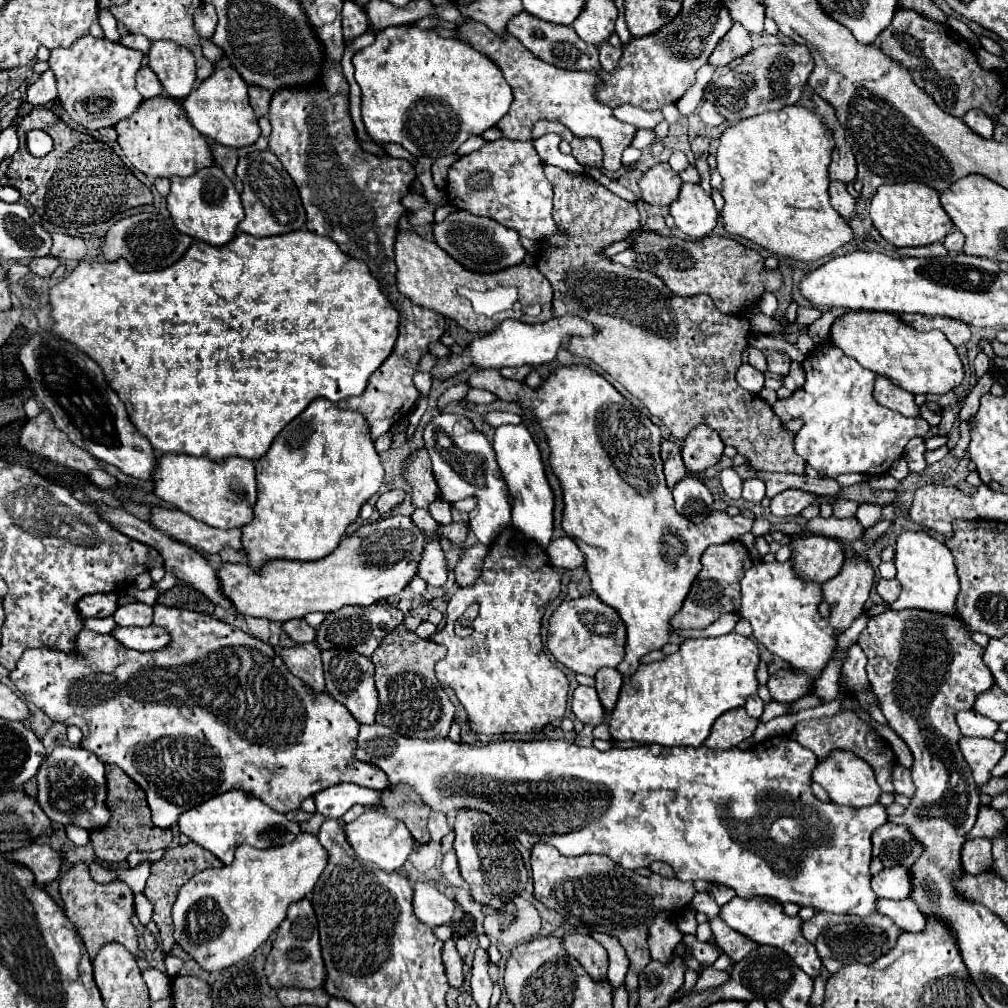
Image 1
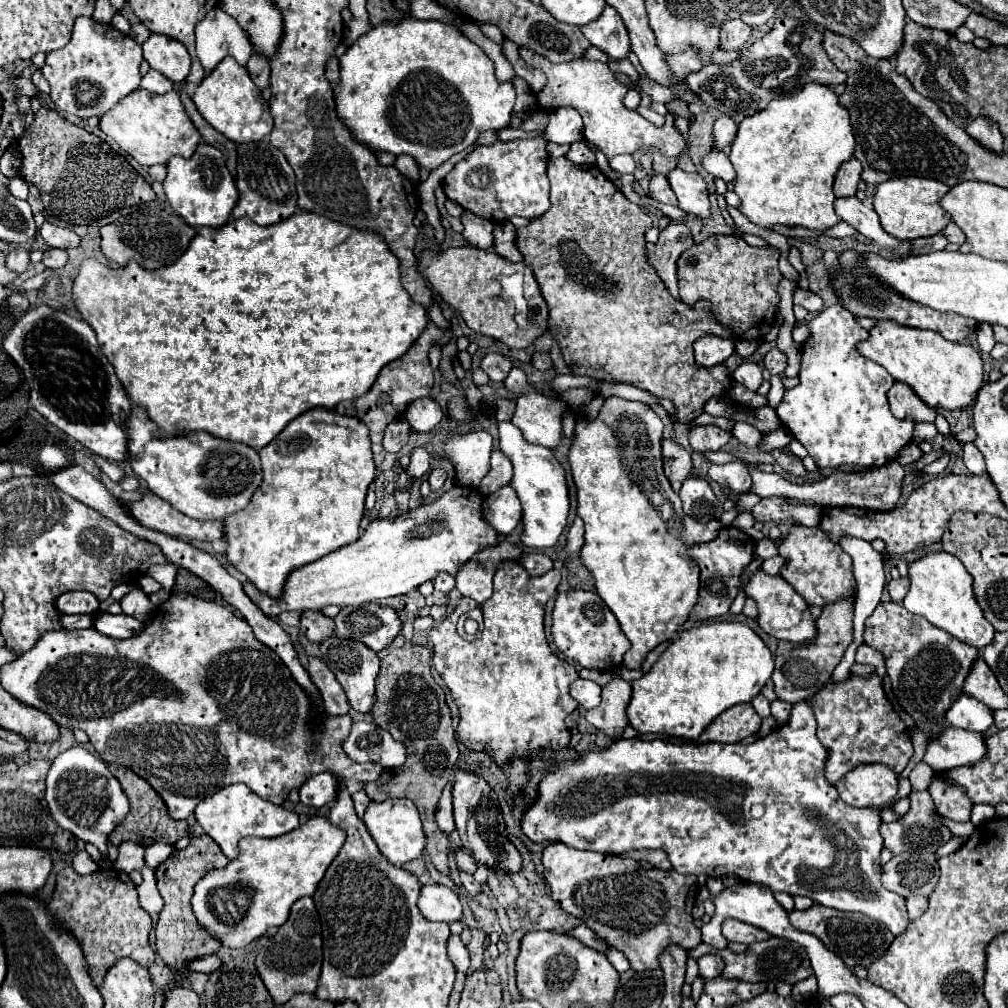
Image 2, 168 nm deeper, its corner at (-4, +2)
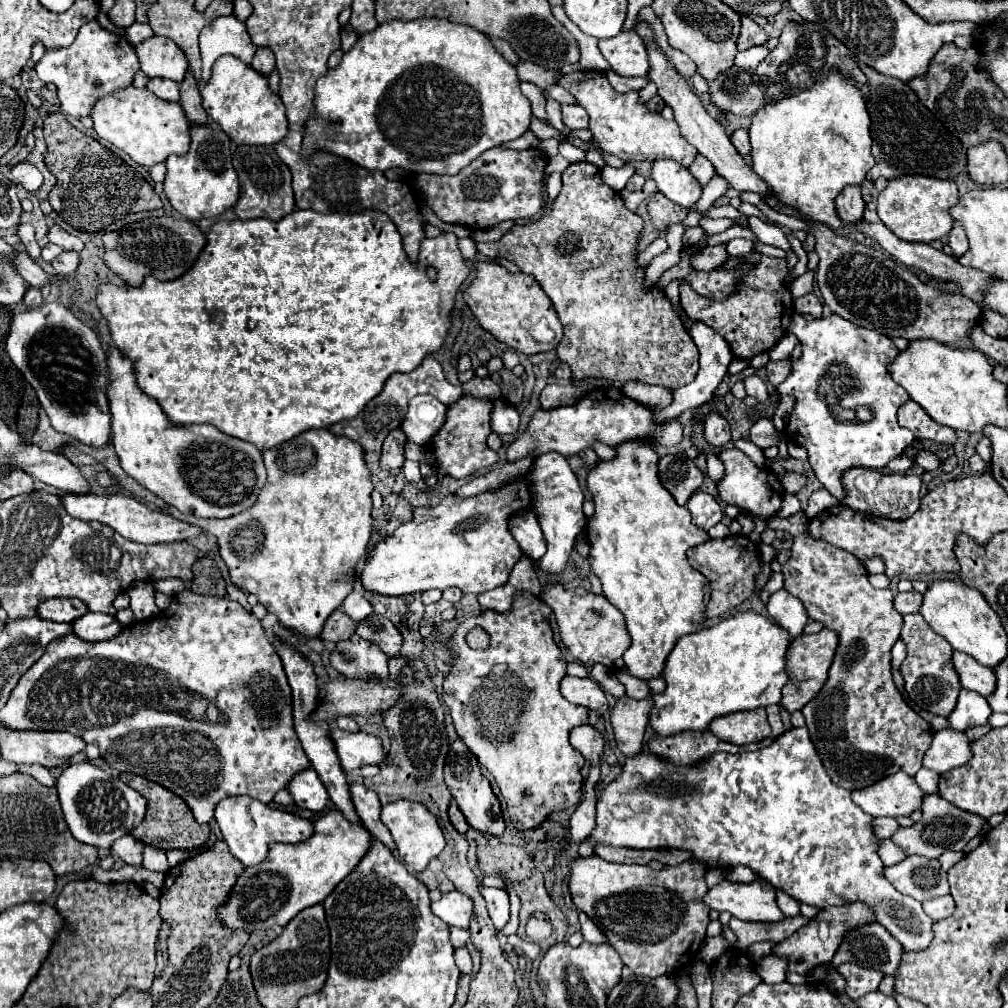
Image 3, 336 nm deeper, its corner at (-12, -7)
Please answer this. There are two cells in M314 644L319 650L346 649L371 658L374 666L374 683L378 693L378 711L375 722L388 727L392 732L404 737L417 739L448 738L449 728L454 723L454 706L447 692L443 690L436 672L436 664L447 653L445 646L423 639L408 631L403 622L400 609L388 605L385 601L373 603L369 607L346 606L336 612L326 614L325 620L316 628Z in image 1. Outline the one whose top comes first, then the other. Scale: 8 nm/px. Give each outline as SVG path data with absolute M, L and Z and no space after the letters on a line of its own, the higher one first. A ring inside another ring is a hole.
M385 601L373 603L364 608L346 606L336 612L326 614L325 620L316 628L317 636L314 644L319 650L346 649L371 658L383 638L402 622L401 610L388 605Z
M404 622L383 638L371 656L378 693L375 717L378 725L404 737L426 740L448 738L449 728L454 723L454 706L436 672L436 664L445 658L446 653L445 646L408 631Z

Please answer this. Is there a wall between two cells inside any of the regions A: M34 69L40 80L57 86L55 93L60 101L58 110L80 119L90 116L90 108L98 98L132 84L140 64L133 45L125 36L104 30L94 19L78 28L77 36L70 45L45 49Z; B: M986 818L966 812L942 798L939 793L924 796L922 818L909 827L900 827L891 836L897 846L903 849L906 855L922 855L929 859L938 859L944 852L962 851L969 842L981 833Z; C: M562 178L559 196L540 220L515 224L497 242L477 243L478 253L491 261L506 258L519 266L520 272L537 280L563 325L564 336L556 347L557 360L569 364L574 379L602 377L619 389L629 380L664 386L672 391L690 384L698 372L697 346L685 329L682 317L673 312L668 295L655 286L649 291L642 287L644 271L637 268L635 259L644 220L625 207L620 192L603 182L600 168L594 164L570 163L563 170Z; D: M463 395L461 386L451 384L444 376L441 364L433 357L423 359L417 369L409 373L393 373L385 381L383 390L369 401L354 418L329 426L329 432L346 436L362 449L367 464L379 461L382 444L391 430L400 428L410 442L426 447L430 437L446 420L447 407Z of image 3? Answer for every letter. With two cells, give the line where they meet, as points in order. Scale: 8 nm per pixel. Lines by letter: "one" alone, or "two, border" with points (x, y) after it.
A: one
B: one
C: one
D: two, border (448, 406), (429, 393), (416, 394), (407, 403), (406, 412), (399, 424), (400, 427)

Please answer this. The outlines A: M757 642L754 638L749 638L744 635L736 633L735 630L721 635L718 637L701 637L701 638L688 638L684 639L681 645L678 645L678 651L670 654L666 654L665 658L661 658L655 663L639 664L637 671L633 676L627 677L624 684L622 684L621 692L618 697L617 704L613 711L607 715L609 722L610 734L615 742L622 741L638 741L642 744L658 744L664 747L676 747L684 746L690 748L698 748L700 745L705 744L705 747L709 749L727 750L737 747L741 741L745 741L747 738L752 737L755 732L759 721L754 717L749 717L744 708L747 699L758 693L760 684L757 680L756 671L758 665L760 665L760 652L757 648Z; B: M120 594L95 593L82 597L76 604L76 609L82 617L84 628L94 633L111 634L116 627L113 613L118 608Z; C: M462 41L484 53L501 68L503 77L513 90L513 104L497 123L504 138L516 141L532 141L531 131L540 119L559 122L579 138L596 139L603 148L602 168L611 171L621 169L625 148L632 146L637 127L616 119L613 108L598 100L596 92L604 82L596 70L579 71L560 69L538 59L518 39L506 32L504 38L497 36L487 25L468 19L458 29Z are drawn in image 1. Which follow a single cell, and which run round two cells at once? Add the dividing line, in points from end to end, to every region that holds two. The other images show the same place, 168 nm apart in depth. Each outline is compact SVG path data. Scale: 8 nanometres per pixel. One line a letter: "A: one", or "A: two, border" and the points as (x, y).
A: two, border (743, 706), (736, 706), (723, 712), (712, 723), (704, 743)
B: two, border (112, 616), (97, 617), (82, 618)
C: one

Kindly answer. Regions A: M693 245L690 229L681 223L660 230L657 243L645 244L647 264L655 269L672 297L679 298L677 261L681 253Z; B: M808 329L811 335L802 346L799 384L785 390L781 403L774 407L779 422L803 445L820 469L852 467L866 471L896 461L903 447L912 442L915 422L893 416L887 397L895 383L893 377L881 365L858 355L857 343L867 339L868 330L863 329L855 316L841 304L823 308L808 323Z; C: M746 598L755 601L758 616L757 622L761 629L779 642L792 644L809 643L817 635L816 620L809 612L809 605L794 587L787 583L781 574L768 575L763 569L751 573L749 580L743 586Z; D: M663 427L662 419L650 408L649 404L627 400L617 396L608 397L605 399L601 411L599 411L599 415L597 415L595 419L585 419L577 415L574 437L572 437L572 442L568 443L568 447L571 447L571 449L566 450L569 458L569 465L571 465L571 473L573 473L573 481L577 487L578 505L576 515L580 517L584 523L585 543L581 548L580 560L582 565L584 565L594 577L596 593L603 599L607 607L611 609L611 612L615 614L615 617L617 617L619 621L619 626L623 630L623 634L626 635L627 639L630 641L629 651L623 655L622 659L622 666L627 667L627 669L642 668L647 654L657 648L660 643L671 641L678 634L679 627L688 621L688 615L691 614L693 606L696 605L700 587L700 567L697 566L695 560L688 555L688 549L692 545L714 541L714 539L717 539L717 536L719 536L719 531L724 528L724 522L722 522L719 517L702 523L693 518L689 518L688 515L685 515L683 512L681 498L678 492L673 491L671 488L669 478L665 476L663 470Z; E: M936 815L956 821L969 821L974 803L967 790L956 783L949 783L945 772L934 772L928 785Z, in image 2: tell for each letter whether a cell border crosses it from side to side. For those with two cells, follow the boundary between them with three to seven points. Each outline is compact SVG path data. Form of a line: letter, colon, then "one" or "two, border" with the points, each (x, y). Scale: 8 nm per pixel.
A: one
B: one
C: one
D: one
E: one

